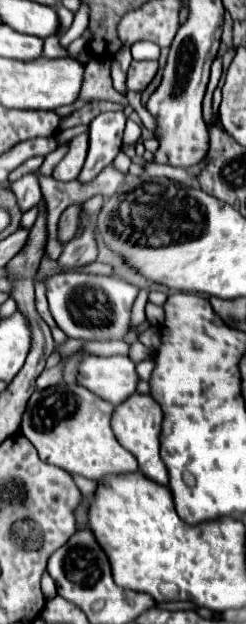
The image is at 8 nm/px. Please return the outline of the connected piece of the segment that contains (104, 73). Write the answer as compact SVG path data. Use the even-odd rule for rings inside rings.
M92 58L86 64L86 86L82 86L82 100L112 100L124 104L126 98L118 94L112 88L112 78L110 78L110 62L98 62Z

